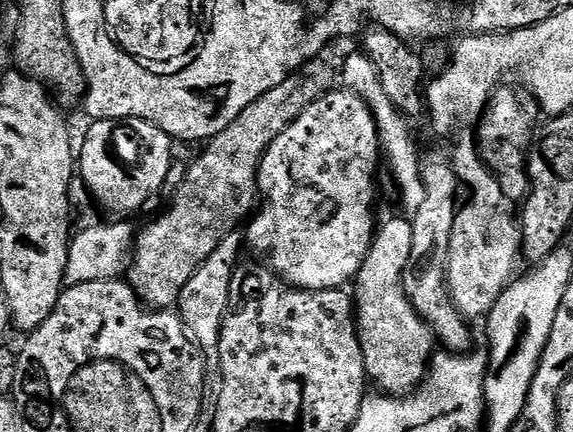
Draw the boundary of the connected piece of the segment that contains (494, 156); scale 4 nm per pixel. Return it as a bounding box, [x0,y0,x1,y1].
[477,83,540,198]

